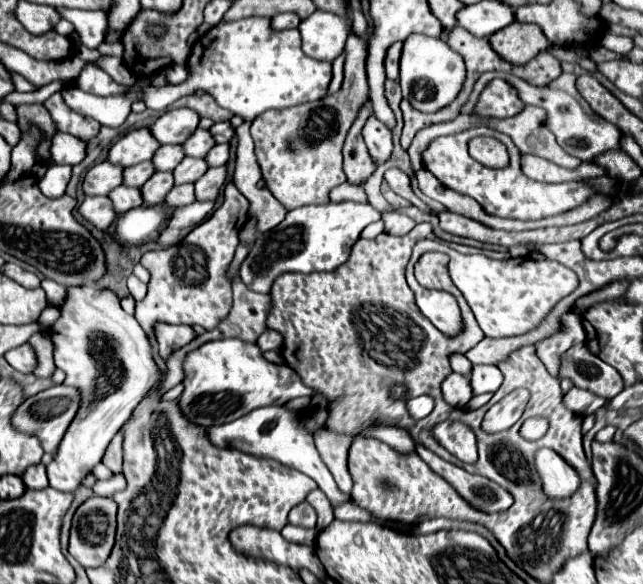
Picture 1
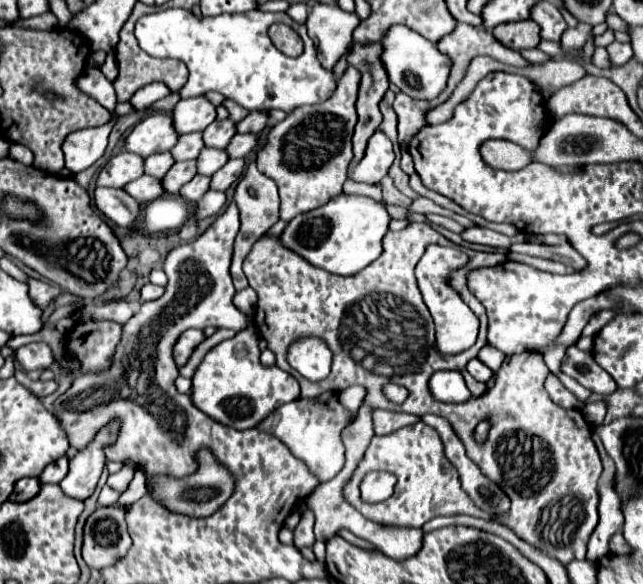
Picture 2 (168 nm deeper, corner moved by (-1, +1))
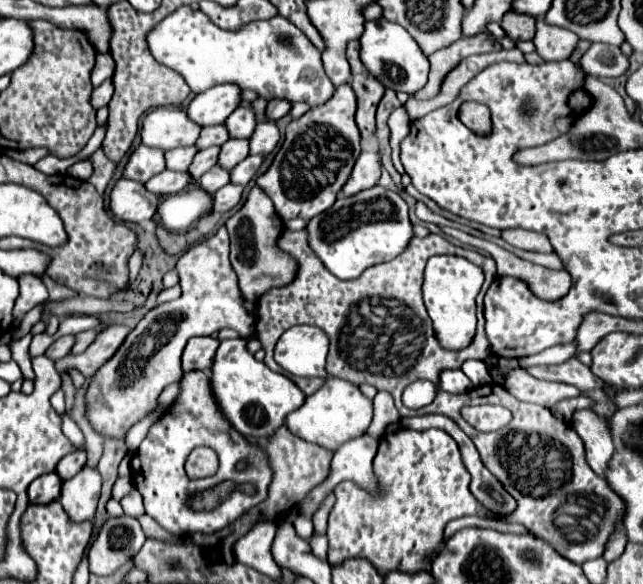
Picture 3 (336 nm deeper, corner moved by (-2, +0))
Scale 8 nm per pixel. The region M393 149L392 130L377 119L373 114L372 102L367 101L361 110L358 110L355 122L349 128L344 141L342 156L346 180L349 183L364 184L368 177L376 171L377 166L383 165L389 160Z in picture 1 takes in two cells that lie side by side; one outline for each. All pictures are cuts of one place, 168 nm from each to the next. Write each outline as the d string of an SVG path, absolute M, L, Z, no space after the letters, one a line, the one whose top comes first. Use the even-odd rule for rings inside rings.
M369 100L358 110L355 122L345 138L342 149L343 170L349 183L364 184L377 169L363 138L363 128L372 114L372 102Z
M375 114L369 117L363 128L363 138L367 144L370 157L376 166L383 165L393 152L392 130L379 121Z

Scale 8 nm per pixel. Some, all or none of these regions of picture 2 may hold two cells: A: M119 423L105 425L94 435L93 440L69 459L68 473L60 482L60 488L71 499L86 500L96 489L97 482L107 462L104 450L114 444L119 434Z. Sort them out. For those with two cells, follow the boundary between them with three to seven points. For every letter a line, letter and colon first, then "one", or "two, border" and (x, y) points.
A: one

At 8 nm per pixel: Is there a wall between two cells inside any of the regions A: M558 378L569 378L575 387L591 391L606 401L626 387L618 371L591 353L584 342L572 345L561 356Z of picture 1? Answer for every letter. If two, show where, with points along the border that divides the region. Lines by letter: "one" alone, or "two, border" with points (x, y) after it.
A: one

